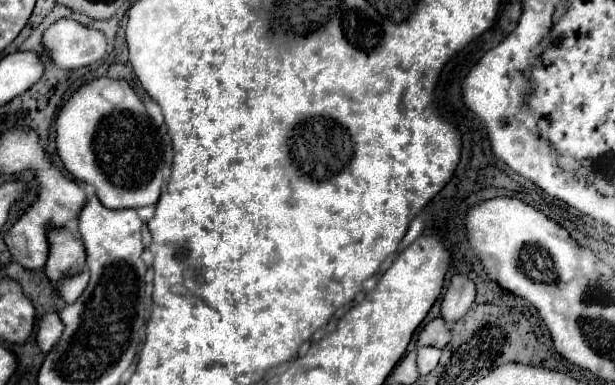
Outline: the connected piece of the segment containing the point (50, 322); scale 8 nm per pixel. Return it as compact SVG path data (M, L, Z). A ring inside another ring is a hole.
M48 312L38 318L35 334L41 353L47 353L51 349L51 345L57 343L57 339L61 337L61 331L63 331L63 325L61 325L61 319L56 312Z

